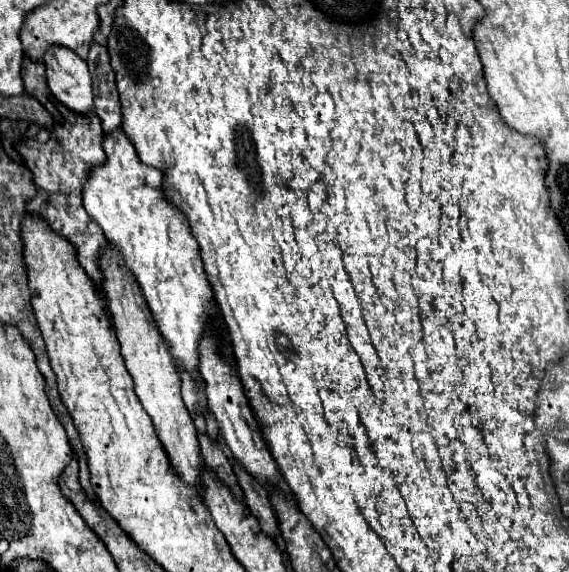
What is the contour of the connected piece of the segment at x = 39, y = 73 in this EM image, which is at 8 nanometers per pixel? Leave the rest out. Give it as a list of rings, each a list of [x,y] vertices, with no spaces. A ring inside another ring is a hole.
[[[27,57],[23,61],[23,83],[25,91],[35,97],[41,103],[47,103],[51,97],[51,91],[47,87],[47,77],[45,77],[45,65],[43,63],[31,63]]]

